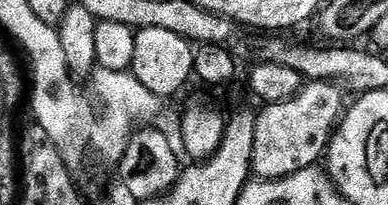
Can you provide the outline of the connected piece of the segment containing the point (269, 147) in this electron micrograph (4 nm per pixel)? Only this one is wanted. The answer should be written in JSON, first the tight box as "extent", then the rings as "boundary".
{"extent":[251,81,345,179],"boundary":[[[307,81],[295,96],[283,102],[268,104],[263,109],[264,113],[260,112],[255,119],[251,152],[254,172],[259,172],[263,179],[278,179],[310,166],[307,164],[314,159],[319,140],[321,145],[344,112],[343,99],[345,93],[330,81]]]}

